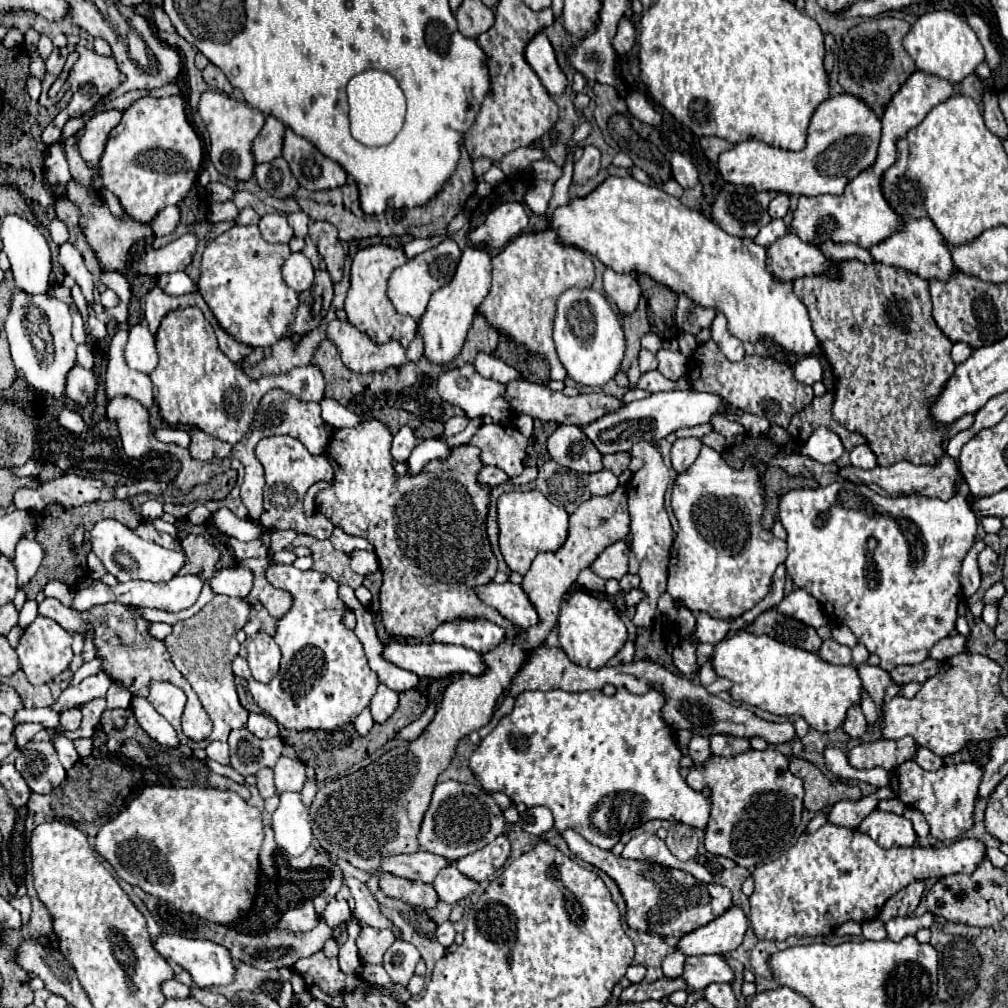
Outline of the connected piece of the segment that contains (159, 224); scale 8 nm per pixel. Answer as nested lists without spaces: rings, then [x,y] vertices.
[[[168,205],[168,207],[164,207],[154,217],[154,221],[150,223],[150,227],[156,233],[156,237],[162,237],[162,235],[170,235],[176,229],[178,223],[180,223],[180,211],[178,211],[178,207],[176,205]]]

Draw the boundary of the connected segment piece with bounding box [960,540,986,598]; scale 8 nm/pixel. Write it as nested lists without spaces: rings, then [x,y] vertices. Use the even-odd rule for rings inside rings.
[[[977,540],[962,562],[962,571],[960,571],[960,583],[962,583],[962,594],[969,598],[978,591],[981,584],[981,573],[978,571],[978,554],[986,547],[982,540]]]

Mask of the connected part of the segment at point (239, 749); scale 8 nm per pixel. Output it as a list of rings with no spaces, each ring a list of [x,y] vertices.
[[[246,727],[236,729],[228,737],[230,765],[240,775],[256,775],[264,767],[274,767],[282,753],[282,739],[258,739]]]

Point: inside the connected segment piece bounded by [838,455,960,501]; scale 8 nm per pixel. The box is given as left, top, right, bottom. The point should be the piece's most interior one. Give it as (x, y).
(903, 478)

